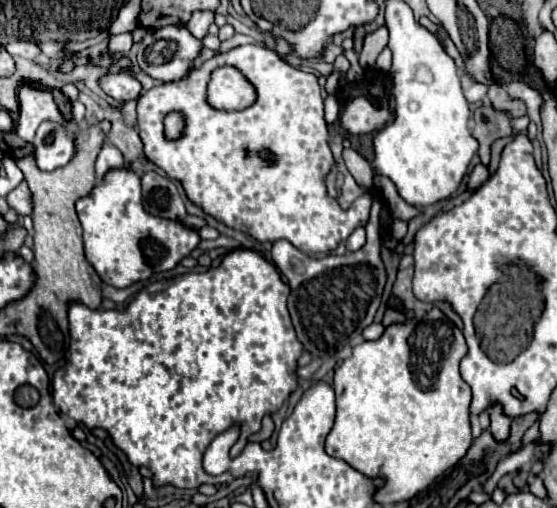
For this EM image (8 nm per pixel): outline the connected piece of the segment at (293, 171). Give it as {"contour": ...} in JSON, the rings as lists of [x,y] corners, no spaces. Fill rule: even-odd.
{"contour":[[[245,44],[231,48],[203,62],[201,68],[193,68],[183,80],[151,88],[137,102],[137,124],[141,140],[147,146],[147,160],[163,168],[169,178],[179,180],[187,198],[195,206],[203,208],[205,214],[211,214],[225,226],[245,232],[259,242],[283,238],[305,254],[329,254],[341,240],[347,240],[357,226],[365,226],[369,220],[371,202],[367,202],[367,206],[341,210],[339,204],[327,194],[325,176],[333,168],[333,154],[329,148],[329,132],[323,118],[323,98],[317,76],[287,64],[267,46]],[[219,66],[235,66],[243,72],[247,82],[255,86],[257,98],[249,108],[227,112],[215,110],[207,102],[207,82]],[[173,110],[183,116],[183,132],[179,138],[169,140],[165,136],[163,120]]]}

